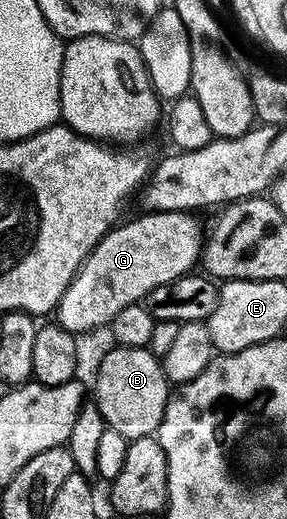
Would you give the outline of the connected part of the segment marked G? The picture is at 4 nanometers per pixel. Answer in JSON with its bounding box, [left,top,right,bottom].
[56,211,204,333]

